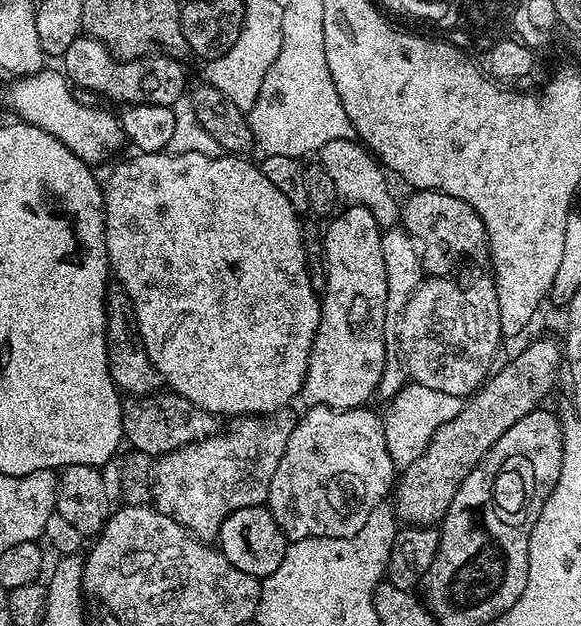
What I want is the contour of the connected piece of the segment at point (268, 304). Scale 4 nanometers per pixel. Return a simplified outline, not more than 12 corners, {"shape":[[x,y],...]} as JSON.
{"shape":[[242,155],[104,181],[111,274],[173,392],[301,394],[299,210]]}

